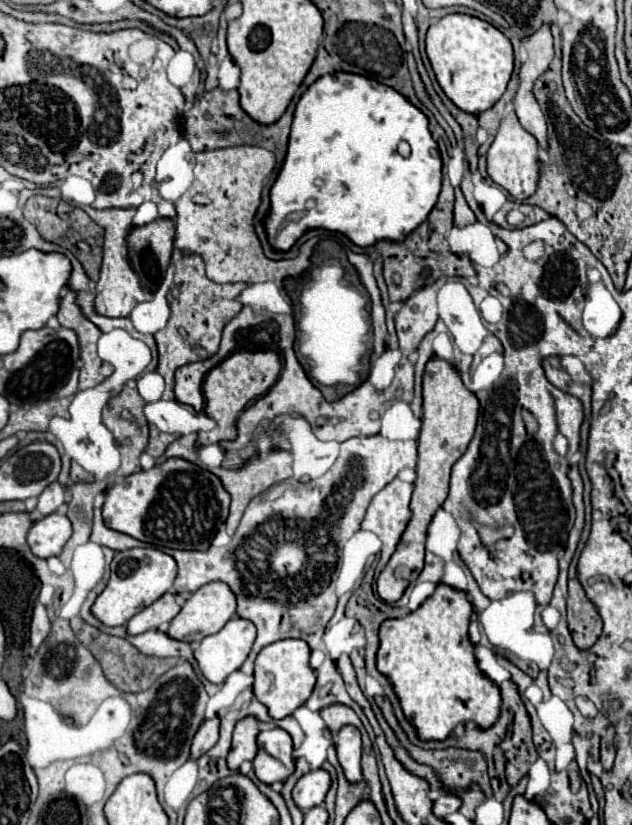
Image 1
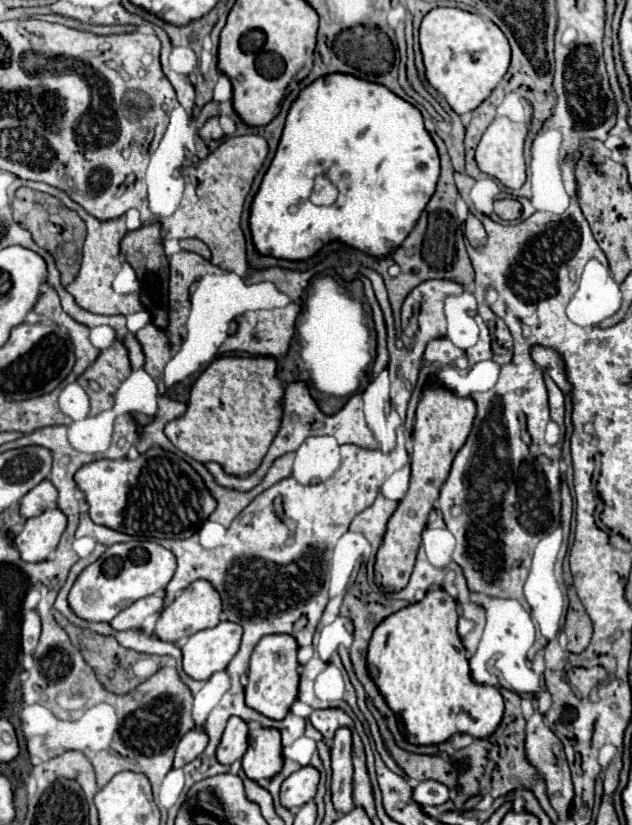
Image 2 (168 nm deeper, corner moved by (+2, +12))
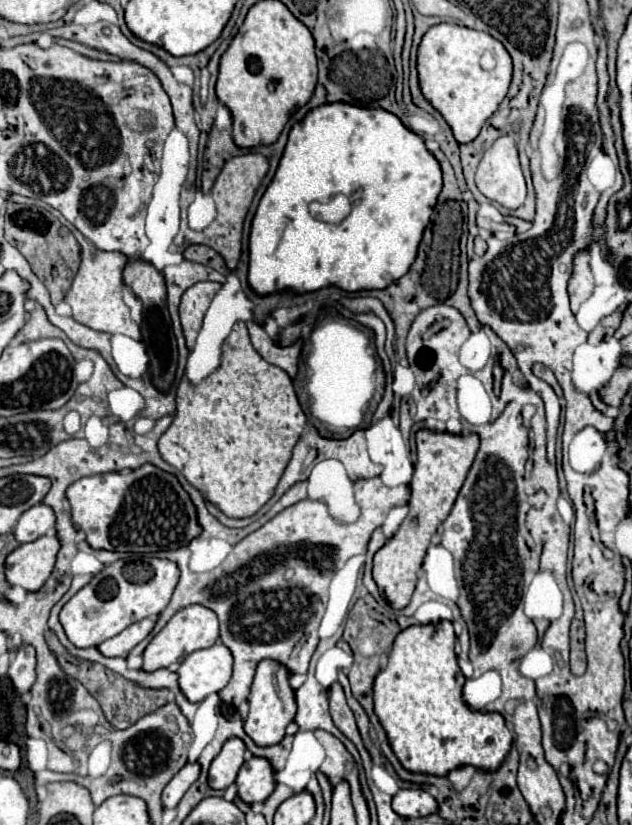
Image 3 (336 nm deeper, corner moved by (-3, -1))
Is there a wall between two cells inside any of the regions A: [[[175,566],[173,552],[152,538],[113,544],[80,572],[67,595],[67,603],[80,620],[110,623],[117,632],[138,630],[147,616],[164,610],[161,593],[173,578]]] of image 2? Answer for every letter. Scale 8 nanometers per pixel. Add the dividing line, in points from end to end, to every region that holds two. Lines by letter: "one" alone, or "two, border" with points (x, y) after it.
A: two, border (160, 594), (156, 593), (140, 597), (125, 607), (110, 623)

